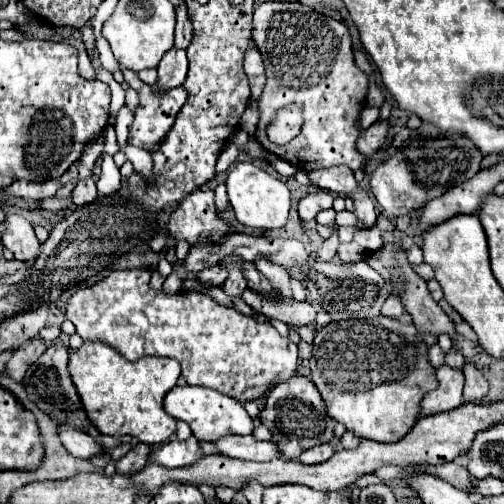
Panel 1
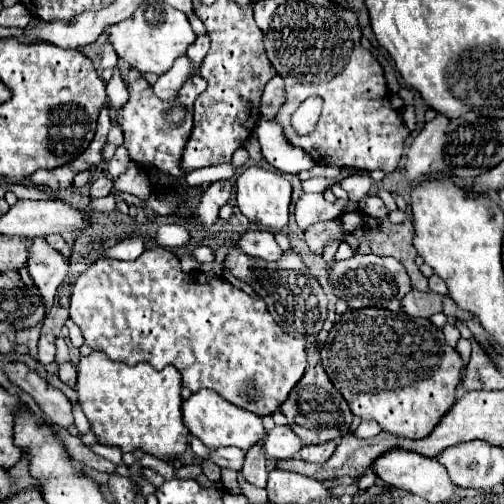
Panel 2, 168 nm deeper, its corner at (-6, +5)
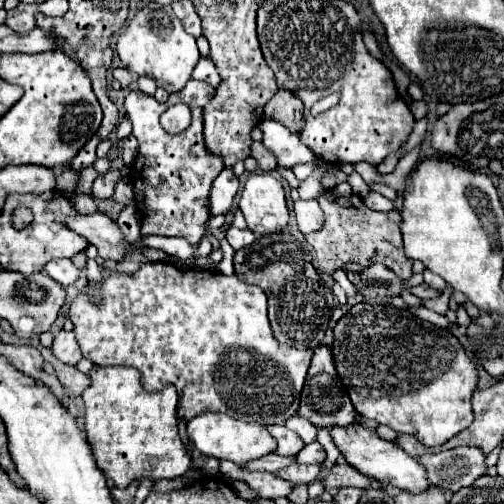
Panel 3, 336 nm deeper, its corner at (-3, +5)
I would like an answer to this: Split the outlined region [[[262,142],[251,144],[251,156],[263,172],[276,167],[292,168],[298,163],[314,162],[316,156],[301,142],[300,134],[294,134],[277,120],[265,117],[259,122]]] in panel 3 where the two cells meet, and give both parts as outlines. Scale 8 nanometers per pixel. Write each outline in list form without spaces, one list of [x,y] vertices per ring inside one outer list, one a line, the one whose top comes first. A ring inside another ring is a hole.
[[[268,117],[263,118],[258,126],[263,132],[262,144],[265,145],[270,152],[275,154],[278,166],[292,168],[298,163],[314,162],[316,156],[311,152],[309,147],[306,147],[306,145],[301,142],[300,134],[294,134],[292,131],[289,131],[288,127],[285,127],[285,125]]]
[[[254,142],[251,144],[251,156],[257,161],[257,164],[263,172],[272,172],[278,167],[275,154],[270,152],[262,142]]]

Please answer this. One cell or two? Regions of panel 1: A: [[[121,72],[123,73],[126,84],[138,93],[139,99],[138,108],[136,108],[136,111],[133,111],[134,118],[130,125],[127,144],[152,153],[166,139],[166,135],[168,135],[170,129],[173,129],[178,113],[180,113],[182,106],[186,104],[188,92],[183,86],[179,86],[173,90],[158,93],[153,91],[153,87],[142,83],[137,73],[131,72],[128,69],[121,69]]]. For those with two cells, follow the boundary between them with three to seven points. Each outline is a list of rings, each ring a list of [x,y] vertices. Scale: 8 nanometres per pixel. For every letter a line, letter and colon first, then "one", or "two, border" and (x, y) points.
A: one

